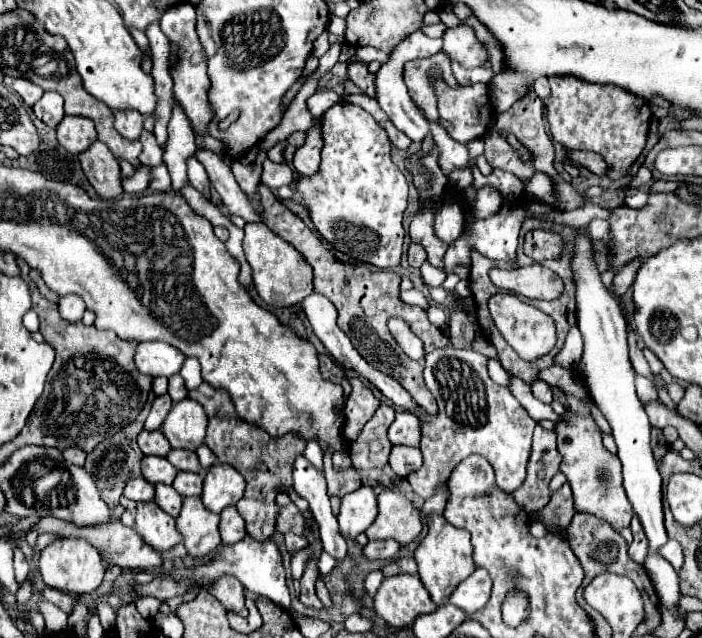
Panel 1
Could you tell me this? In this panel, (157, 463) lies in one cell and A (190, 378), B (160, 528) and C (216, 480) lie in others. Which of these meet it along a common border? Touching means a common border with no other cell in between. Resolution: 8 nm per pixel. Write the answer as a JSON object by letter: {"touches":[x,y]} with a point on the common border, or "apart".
{"A":"apart","B":"apart","C":"apart"}

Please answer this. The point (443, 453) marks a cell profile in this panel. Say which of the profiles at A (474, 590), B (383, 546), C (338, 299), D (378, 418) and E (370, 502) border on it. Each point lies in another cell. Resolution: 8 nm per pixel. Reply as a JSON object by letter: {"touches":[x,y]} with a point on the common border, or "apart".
{"A":"apart","B":"apart","C":{"touches":[430,391]},"D":"apart","E":"apart"}

